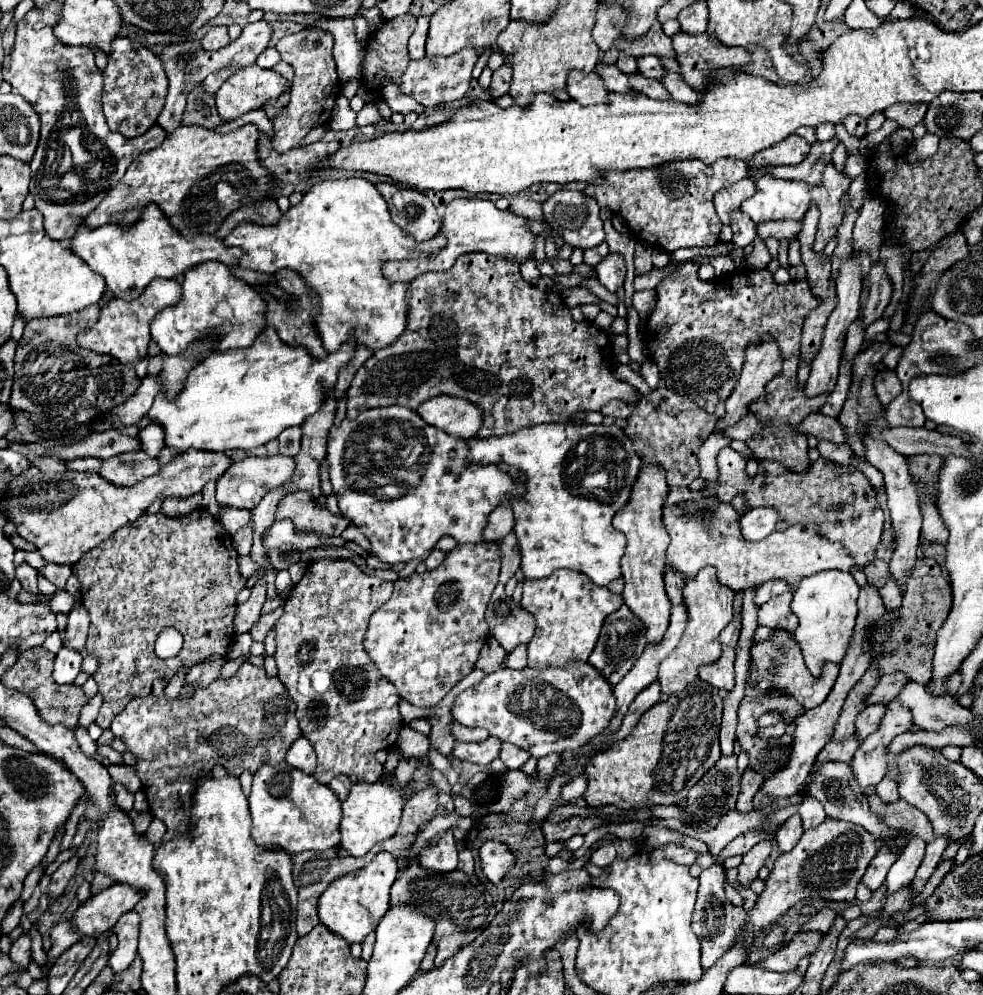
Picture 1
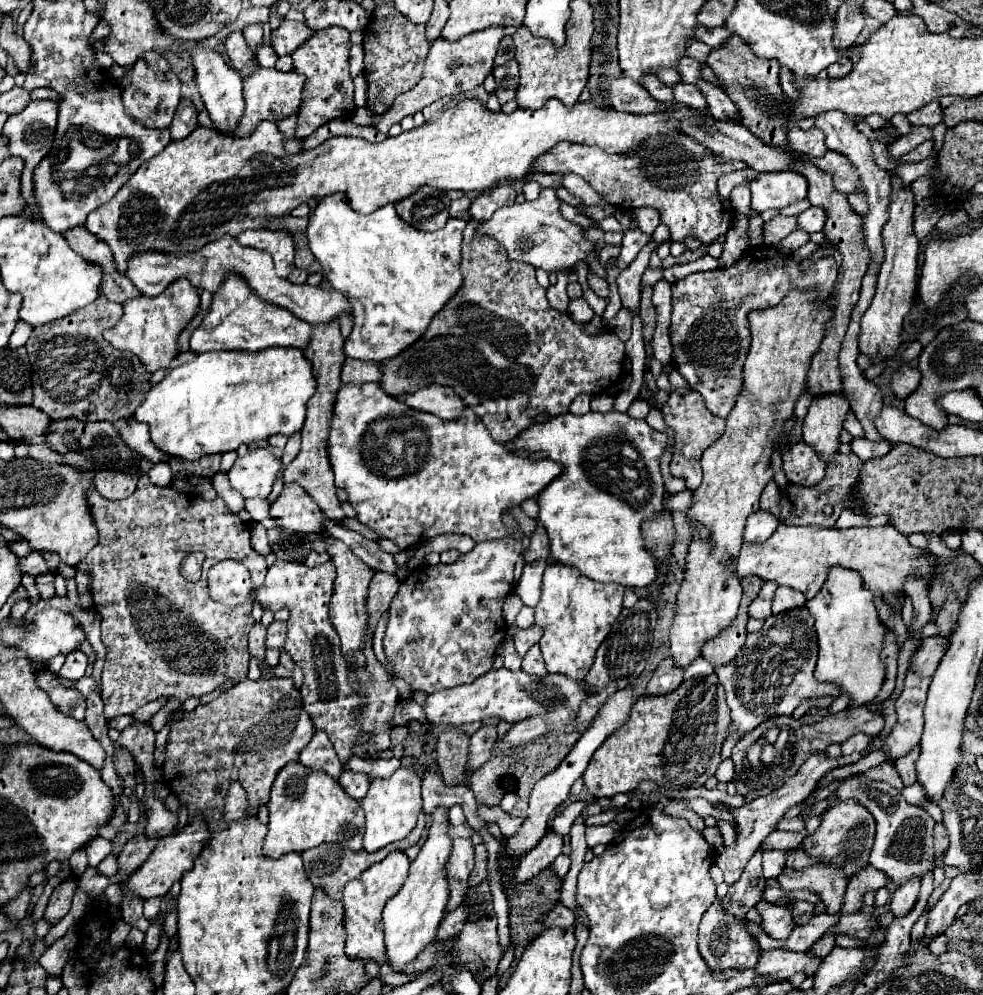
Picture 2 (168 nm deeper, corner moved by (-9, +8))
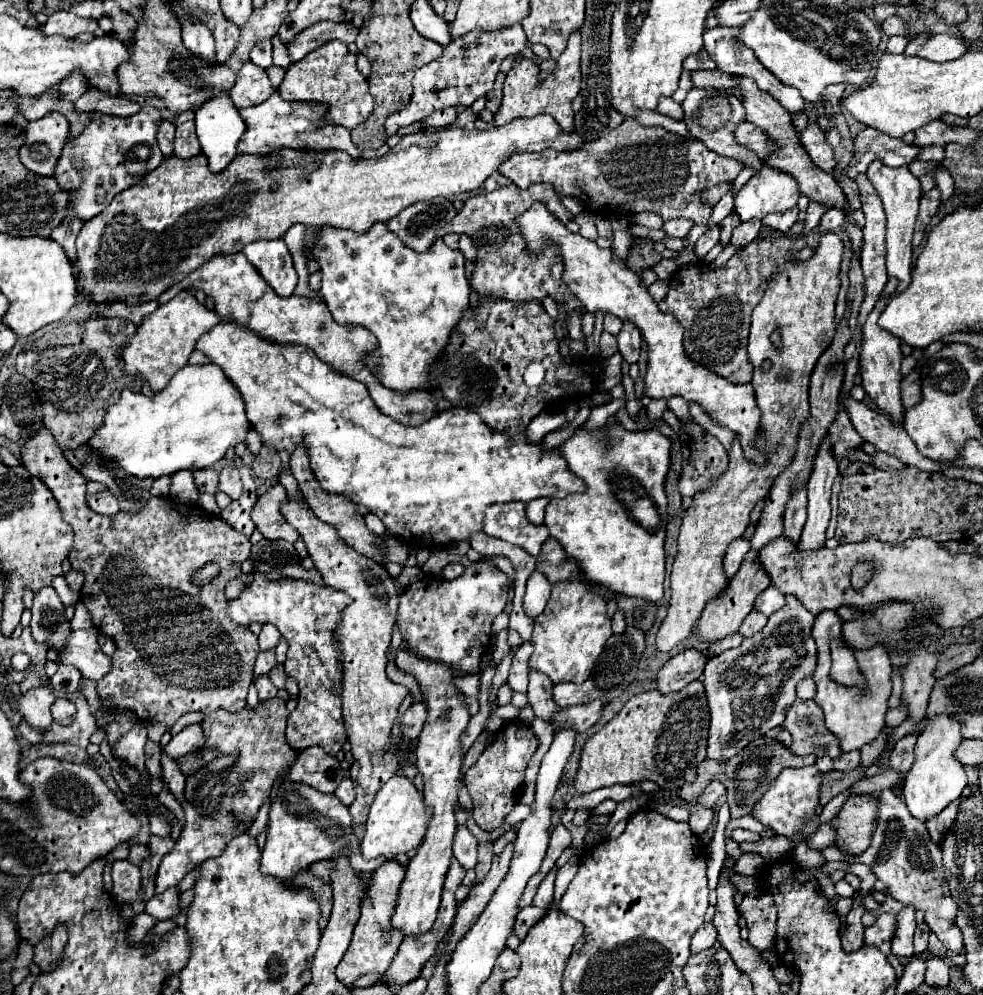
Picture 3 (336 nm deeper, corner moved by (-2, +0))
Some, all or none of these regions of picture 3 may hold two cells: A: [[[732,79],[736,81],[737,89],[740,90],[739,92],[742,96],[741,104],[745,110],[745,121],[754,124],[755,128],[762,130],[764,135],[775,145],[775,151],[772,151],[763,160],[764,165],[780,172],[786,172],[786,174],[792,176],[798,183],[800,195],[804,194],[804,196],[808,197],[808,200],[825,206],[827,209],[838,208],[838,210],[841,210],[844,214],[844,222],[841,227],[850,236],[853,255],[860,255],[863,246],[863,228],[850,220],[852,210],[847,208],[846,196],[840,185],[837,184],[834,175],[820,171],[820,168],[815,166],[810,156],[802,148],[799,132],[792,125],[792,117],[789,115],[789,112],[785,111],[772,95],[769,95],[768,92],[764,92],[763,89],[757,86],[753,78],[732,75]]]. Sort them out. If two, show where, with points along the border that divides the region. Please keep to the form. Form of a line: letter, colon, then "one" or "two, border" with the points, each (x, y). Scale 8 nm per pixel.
A: one

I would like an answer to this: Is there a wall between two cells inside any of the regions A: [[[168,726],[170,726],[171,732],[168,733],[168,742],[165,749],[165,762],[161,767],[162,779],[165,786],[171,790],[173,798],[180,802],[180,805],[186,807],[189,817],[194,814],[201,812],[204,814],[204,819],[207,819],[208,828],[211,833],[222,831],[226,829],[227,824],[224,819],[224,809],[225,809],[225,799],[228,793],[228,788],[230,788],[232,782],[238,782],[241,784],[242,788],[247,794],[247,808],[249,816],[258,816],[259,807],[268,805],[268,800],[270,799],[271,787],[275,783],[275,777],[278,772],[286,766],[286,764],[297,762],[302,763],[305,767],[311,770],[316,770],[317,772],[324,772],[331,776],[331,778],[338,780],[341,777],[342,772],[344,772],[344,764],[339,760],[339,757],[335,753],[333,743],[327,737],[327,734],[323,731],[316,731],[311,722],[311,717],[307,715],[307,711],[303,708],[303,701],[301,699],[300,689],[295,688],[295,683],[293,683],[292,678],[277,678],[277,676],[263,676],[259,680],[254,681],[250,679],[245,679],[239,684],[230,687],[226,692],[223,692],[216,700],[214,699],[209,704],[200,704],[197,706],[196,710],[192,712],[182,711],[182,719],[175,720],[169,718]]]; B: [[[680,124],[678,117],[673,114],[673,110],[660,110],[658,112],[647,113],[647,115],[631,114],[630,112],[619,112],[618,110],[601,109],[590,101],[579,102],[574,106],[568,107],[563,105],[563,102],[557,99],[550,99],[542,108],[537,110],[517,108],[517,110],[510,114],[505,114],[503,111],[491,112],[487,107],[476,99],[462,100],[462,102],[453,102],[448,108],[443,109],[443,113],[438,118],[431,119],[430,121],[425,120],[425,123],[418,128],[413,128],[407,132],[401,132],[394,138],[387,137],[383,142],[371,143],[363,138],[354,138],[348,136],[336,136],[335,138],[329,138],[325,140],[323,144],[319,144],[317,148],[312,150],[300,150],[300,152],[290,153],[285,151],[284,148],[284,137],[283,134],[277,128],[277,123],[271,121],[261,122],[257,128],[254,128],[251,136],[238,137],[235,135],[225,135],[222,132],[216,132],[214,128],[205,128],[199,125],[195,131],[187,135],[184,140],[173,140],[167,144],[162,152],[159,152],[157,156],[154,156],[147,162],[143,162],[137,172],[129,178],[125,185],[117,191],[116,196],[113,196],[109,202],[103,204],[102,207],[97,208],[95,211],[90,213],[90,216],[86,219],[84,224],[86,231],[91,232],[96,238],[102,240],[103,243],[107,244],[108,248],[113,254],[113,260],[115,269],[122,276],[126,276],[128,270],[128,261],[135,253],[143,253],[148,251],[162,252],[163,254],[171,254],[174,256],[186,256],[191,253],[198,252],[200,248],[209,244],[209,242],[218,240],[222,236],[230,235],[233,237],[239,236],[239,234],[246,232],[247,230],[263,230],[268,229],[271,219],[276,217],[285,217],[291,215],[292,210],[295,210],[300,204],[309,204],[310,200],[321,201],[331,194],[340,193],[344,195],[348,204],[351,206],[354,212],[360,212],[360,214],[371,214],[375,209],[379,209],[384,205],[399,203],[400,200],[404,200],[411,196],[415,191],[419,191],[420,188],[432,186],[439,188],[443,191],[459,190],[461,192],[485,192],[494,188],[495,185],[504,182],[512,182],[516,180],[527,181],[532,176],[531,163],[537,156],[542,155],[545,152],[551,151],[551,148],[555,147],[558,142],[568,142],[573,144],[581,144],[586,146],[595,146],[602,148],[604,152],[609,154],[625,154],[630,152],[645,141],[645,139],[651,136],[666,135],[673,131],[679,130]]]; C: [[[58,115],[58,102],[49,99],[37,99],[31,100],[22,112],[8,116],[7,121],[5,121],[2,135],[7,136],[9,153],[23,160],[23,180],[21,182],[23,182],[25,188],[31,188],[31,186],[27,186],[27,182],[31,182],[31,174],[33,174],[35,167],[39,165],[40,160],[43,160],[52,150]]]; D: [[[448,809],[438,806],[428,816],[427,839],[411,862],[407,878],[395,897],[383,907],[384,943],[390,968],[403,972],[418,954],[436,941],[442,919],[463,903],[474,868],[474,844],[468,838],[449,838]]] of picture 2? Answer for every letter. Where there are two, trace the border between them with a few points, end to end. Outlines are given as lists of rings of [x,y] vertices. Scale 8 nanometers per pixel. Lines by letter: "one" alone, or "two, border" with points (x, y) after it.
A: two, border (315, 730), (310, 740), (300, 750), (299, 760)
B: one
C: one
D: two, border (452, 840), (450, 855), (445, 865), (449, 891), (443, 912), (445, 915)

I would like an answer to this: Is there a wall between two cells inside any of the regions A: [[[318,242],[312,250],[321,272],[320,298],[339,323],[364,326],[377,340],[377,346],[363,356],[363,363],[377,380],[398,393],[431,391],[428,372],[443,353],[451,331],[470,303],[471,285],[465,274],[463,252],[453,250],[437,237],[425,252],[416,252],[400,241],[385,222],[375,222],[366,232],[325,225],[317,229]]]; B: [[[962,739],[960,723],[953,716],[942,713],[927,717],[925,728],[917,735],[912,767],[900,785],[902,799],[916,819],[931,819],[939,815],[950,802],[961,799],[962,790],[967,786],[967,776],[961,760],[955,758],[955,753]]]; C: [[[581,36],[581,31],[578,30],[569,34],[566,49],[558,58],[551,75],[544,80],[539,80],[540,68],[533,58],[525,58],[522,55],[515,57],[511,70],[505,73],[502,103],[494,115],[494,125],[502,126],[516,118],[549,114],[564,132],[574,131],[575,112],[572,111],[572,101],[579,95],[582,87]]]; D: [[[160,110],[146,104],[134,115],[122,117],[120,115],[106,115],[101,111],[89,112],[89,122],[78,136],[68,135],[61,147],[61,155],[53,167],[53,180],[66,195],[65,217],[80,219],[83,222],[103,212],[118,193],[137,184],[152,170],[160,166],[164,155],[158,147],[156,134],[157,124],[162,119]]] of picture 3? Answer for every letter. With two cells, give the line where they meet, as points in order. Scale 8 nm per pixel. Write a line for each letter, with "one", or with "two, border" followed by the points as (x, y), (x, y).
A: one
B: one
C: one
D: one

